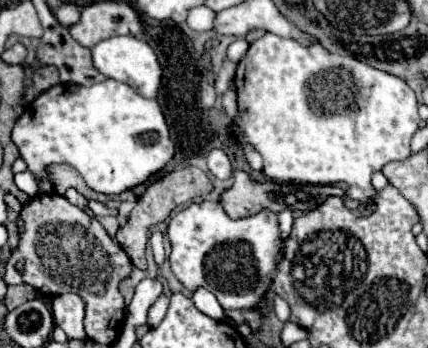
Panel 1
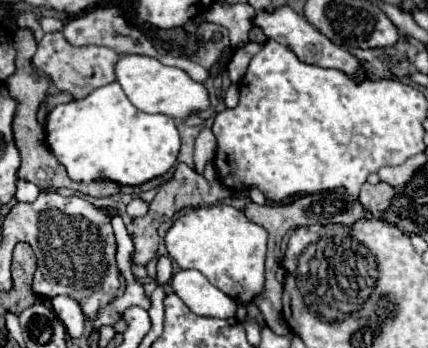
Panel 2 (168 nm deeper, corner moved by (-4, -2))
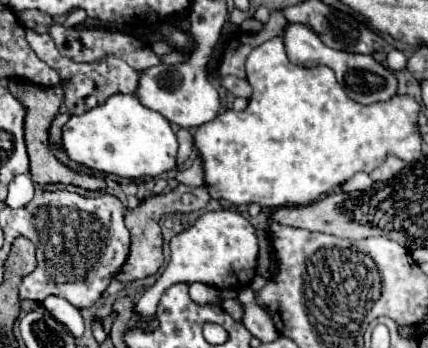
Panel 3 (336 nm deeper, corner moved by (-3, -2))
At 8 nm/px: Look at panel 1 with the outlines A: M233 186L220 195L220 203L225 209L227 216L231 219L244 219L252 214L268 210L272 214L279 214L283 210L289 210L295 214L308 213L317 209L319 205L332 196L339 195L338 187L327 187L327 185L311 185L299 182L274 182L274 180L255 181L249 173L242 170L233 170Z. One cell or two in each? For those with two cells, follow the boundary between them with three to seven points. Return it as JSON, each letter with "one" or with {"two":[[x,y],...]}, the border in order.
{"A":"one"}

